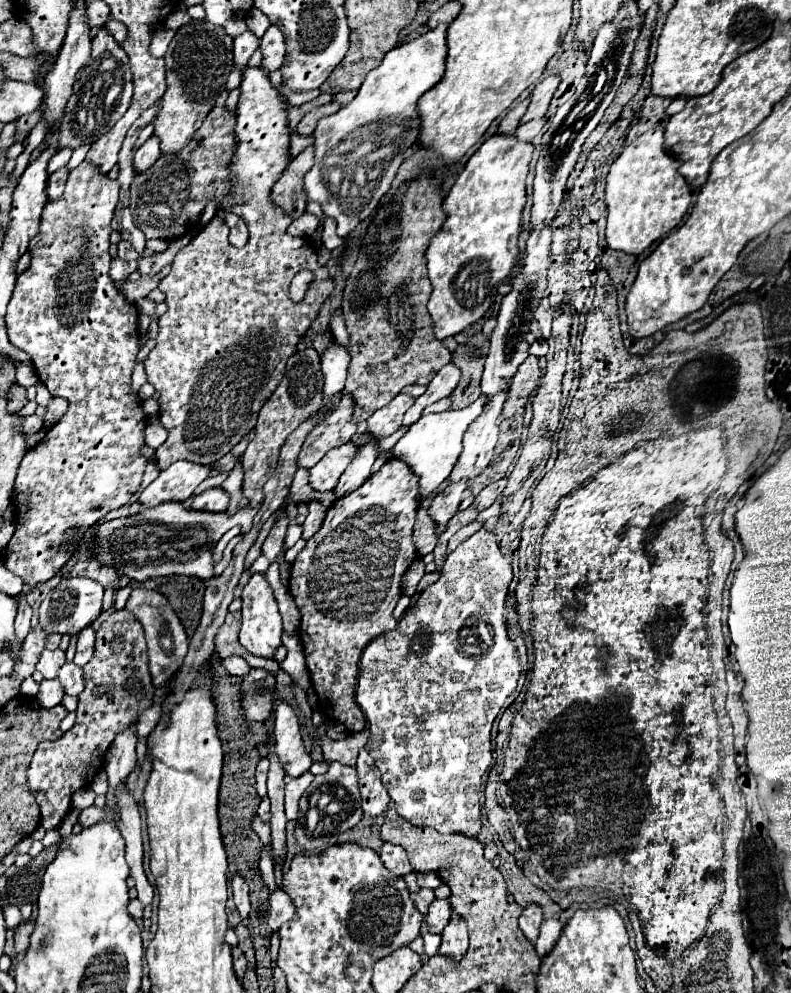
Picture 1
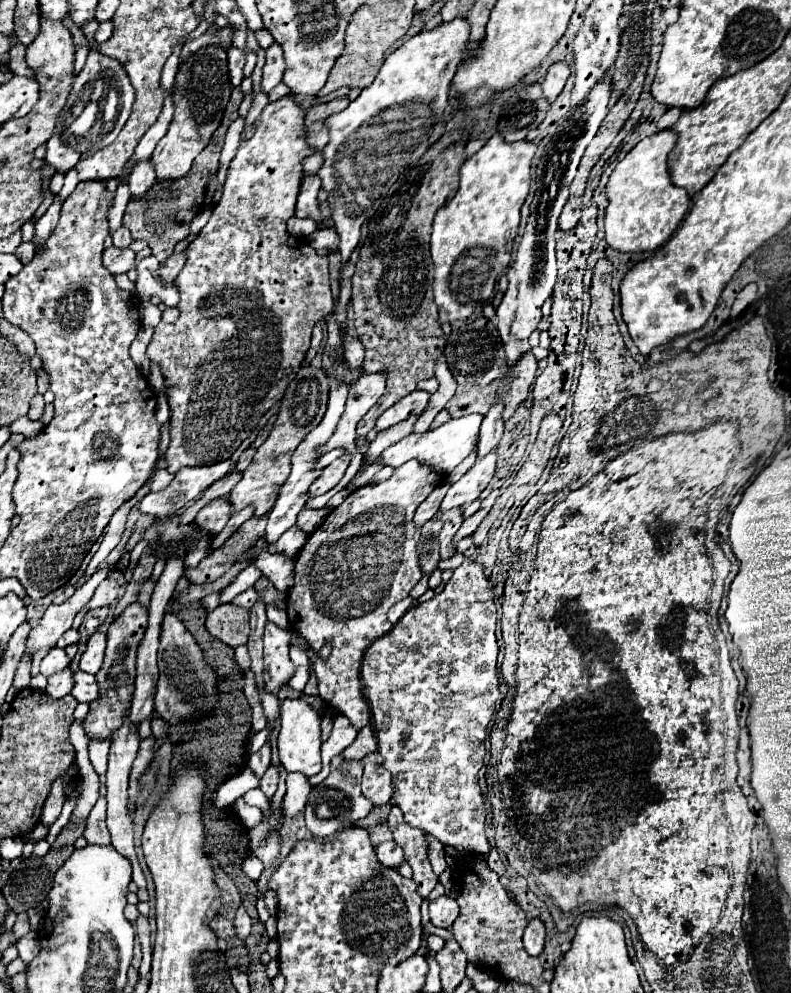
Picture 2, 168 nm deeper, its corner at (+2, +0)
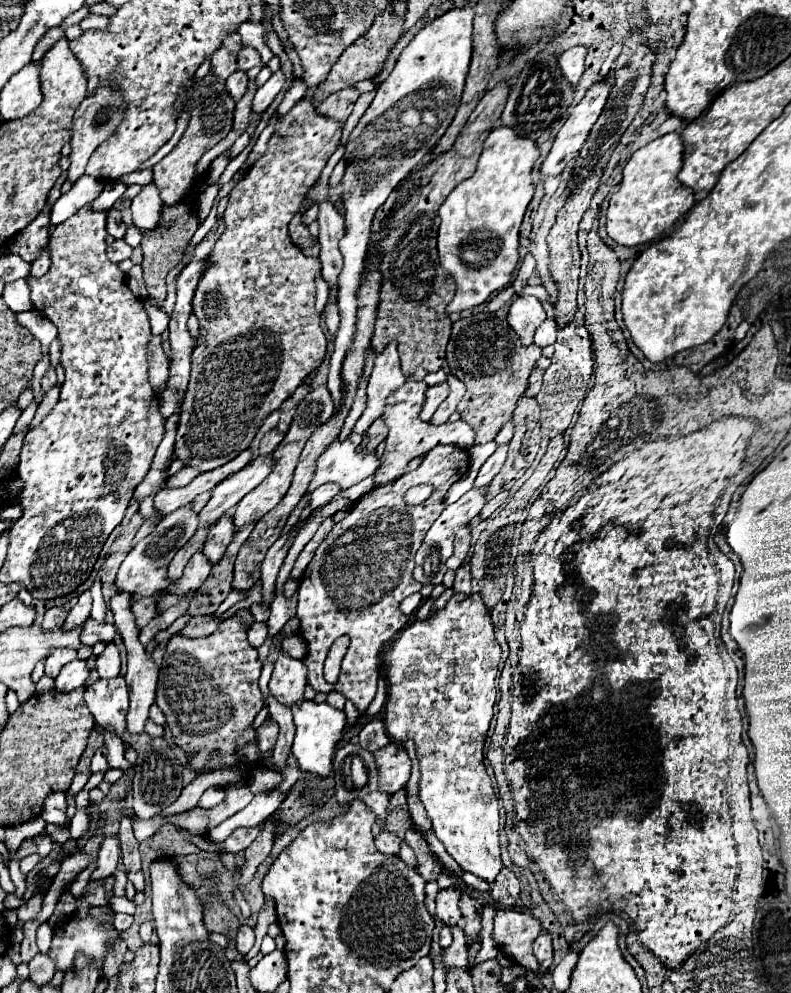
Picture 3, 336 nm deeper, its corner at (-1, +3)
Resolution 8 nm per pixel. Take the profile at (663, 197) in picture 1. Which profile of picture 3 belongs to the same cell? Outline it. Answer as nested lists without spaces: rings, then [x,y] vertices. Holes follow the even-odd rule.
[[[677,132],[665,134],[639,148],[623,170],[619,190],[607,208],[607,234],[621,246],[637,246],[669,232],[695,204],[693,190],[677,180],[683,164],[683,140]]]

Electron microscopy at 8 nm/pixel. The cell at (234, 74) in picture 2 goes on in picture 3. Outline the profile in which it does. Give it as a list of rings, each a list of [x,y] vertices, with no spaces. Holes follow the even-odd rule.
[[[237,70],[235,74],[231,74],[231,76],[227,78],[227,84],[225,84],[229,96],[231,96],[233,100],[241,100],[241,96],[243,96],[245,90],[247,90],[247,82],[249,82],[249,78],[247,78],[245,72]]]

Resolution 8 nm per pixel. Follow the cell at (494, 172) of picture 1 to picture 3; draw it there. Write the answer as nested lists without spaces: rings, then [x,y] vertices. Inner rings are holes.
[[[509,126],[495,128],[485,140],[475,174],[459,184],[439,208],[439,262],[457,284],[447,314],[487,302],[513,280],[519,262],[519,226],[533,198],[531,170],[537,158],[539,148],[531,138],[517,136]]]

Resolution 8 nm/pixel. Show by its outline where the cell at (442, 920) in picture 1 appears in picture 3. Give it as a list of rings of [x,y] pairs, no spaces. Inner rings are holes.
[[[445,888],[439,890],[435,902],[437,902],[437,918],[443,920],[447,926],[455,926],[461,920],[461,910],[459,910],[459,898],[461,890],[459,888]]]

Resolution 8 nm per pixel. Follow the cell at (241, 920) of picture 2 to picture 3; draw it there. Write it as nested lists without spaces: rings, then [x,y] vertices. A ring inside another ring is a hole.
[[[241,926],[239,932],[237,932],[237,950],[239,950],[239,954],[245,956],[253,948],[253,944],[255,944],[253,930],[249,926]]]

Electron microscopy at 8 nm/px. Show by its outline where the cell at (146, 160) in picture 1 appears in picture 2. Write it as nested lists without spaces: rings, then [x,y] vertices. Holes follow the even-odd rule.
[[[142,159],[134,165],[132,173],[128,175],[128,187],[134,199],[140,199],[156,181],[156,171],[154,171],[154,163],[150,159]]]

